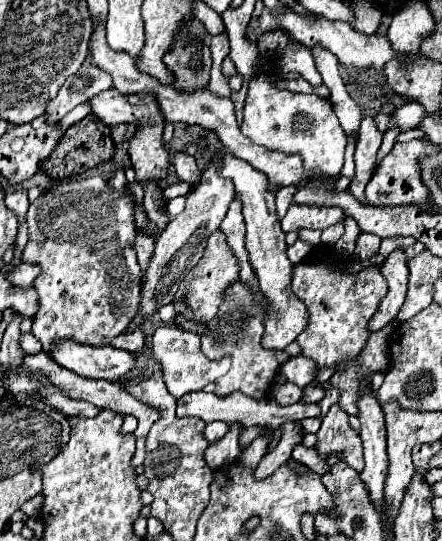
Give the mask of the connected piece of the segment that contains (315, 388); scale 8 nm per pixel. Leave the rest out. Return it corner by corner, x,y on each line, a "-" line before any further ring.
313,384
303,390
303,402
321,402
325,396
325,390
319,384

